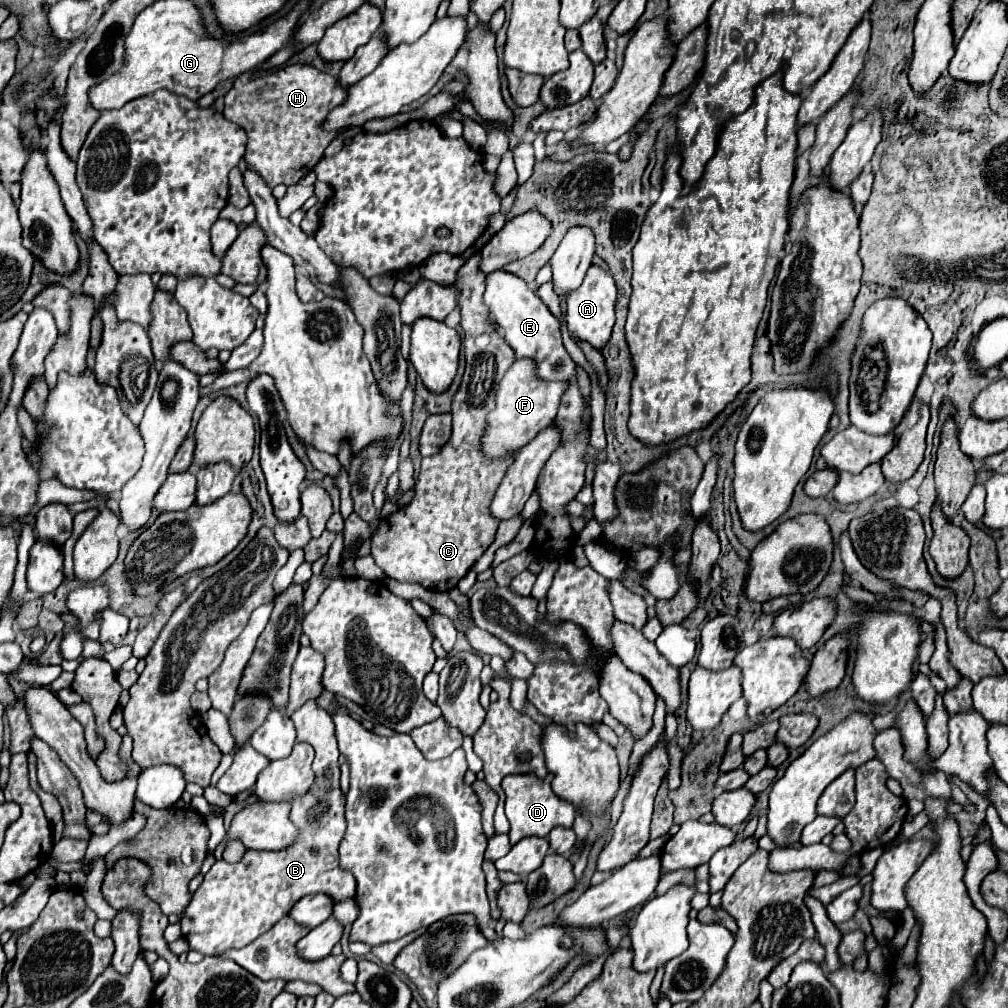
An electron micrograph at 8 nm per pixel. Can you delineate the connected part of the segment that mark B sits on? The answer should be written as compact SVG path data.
M307 700L301 708L297 708L291 714L291 720L297 728L297 740L307 742L315 748L315 760L313 760L313 770L317 774L317 780L307 796L295 798L291 802L291 820L301 830L301 836L295 844L287 846L285 850L245 850L243 858L235 864L229 864L227 860L219 858L211 870L205 874L203 884L195 892L191 904L187 906L185 914L181 916L181 930L183 938L189 942L189 950L201 952L203 956L217 956L219 952L227 952L231 948L243 948L249 942L253 942L257 936L273 928L275 922L279 922L291 906L301 900L307 894L327 894L331 896L333 904L343 902L347 898L355 896L355 878L349 872L341 872L339 868L339 856L337 856L337 846L343 838L345 832L345 796L339 790L339 750L337 750L337 740L335 740L335 728L331 716L317 704L317 700Z

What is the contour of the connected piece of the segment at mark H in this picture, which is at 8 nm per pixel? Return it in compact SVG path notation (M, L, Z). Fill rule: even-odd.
M291 64L285 68L279 68L275 72L261 72L259 76L239 76L235 78L231 90L225 94L225 116L227 120L243 126L247 132L247 152L245 160L247 166L255 168L265 182L269 182L271 188L277 184L297 184L305 174L309 174L315 164L323 158L325 148L343 132L351 128L343 128L341 132L325 130L325 120L331 112L331 108L337 108L347 98L347 86L339 82L339 78L321 72L309 64Z

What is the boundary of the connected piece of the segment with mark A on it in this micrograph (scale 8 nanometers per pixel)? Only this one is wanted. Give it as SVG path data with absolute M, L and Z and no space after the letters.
M593 264L587 270L587 276L583 284L573 290L567 298L567 328L571 336L577 336L585 342L589 342L595 348L603 348L603 344L611 336L611 328L615 324L615 300L617 300L617 286L613 276L603 270L601 266Z

